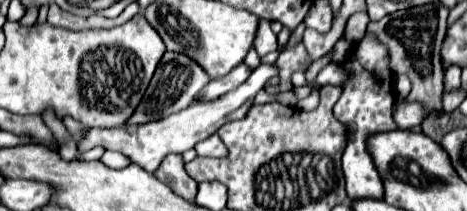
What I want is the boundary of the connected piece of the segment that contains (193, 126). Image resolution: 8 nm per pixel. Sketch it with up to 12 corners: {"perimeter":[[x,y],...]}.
{"perimeter":[[259,64],[237,90],[157,122],[85,128],[81,152],[123,152],[155,172],[221,124],[243,118],[275,74]]}

